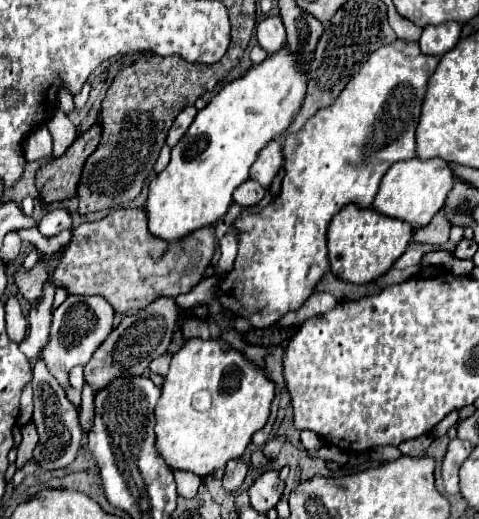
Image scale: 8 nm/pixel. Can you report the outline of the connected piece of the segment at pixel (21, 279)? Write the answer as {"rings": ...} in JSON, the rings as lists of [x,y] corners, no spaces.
{"rings":[[[36,264],[32,268],[32,272],[28,272],[28,274],[24,270],[18,270],[18,274],[16,274],[16,286],[18,286],[18,290],[24,294],[24,298],[28,302],[34,302],[42,294],[44,278],[46,278],[46,270]]]}

